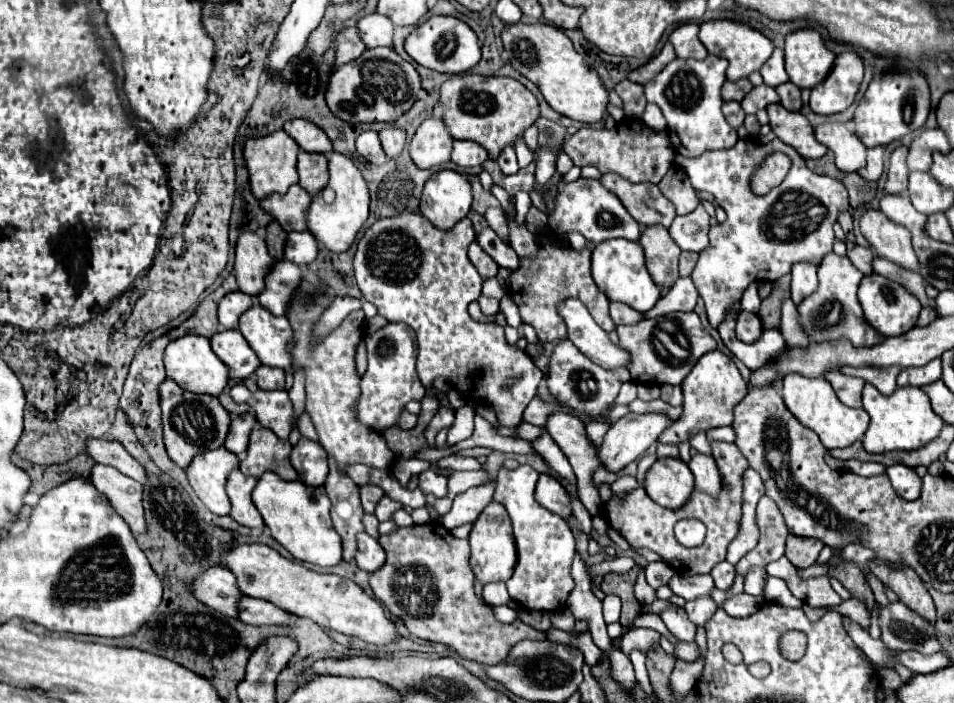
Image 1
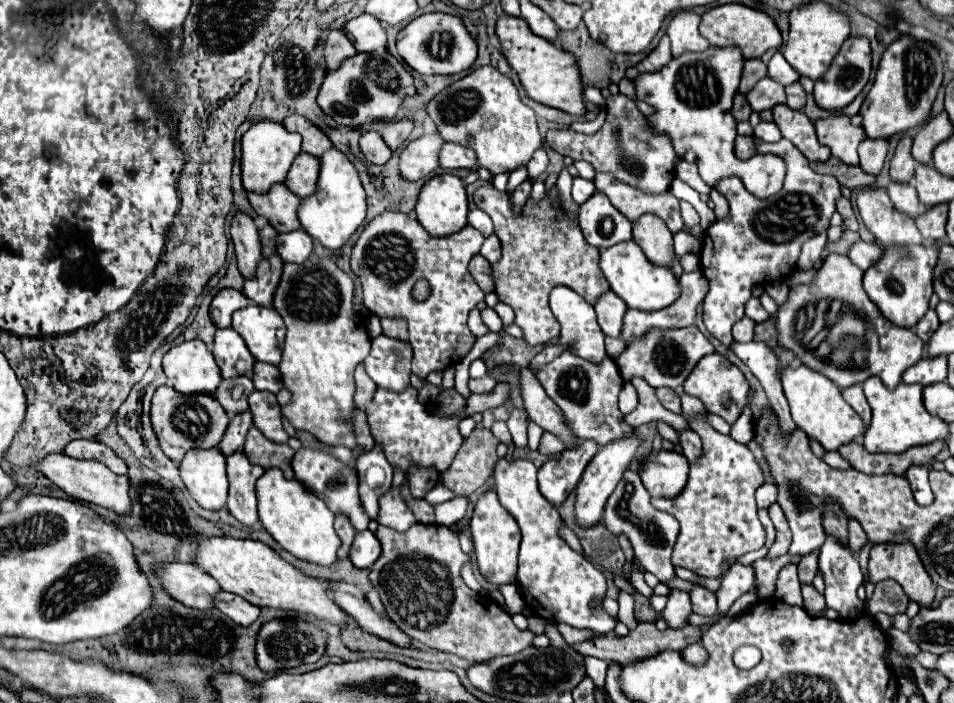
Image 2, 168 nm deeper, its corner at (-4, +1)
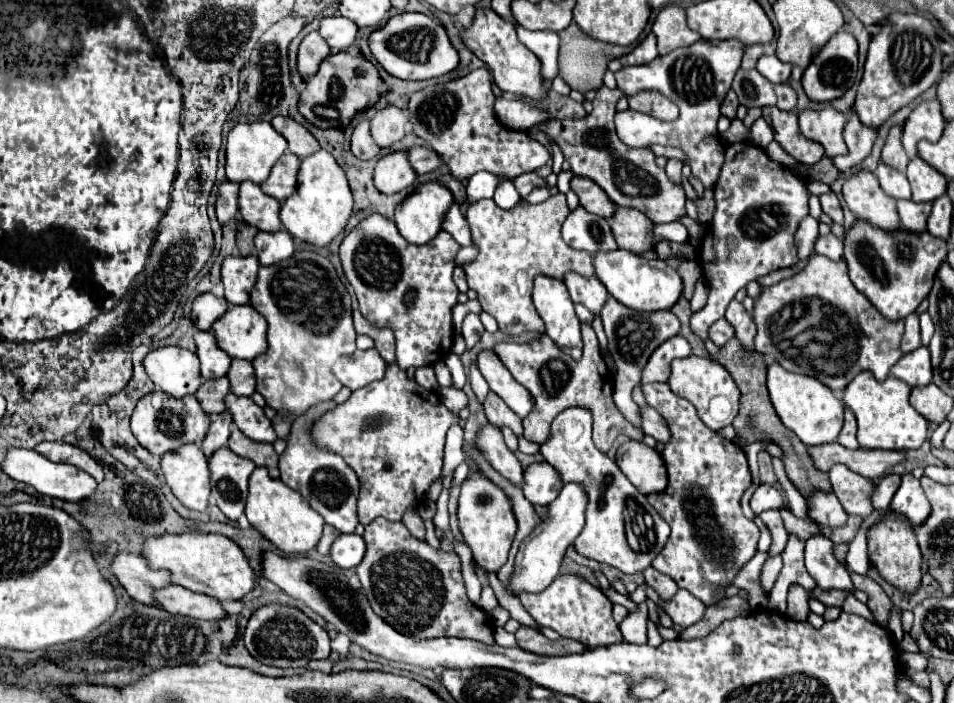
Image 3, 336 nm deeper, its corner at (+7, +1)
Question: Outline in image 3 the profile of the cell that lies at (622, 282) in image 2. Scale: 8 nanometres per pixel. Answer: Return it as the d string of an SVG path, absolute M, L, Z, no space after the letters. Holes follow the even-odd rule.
M617 248L613 252L597 252L595 276L603 282L607 292L617 302L621 302L627 308L633 308L637 312L653 312L653 310L671 308L683 290L681 278L673 268L669 268L669 266L663 268L659 264L659 260L647 260L643 256L637 256L633 252L625 252L621 248Z

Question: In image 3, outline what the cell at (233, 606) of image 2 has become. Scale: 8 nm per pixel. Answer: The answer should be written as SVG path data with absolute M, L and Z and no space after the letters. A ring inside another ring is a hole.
M181 586L161 588L155 592L155 598L159 606L171 614L181 614L181 616L191 616L191 618L211 620L211 622L219 622L229 616L223 610L221 602L217 602L213 596L195 594Z

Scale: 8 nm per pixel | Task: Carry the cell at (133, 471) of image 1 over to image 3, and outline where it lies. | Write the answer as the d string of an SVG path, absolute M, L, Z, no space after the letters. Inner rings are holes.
M41 442L35 446L35 450L39 454L43 454L45 458L53 460L53 462L65 462L65 464L73 464L85 472L89 472L97 482L101 482L105 478L103 466L93 460L85 450L67 444L67 442Z

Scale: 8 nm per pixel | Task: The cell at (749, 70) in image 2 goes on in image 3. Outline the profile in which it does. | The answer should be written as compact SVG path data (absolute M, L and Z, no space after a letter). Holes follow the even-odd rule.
M747 46L745 52L743 52L743 62L741 62L741 68L749 70L749 68L755 68L757 60L763 56L763 46Z

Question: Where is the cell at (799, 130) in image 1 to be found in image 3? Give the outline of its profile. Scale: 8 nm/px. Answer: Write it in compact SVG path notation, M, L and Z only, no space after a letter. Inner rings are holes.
M769 106L769 108L763 108L763 118L773 128L775 140L797 162L801 162L801 164L815 164L825 154L821 144L811 142L805 136L801 136L795 112L783 112L777 106Z

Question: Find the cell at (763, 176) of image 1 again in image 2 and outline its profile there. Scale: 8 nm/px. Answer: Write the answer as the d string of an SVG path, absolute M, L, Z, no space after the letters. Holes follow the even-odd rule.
M710 46L704 52L684 52L672 58L662 70L646 72L634 78L636 98L654 106L654 114L648 116L648 124L672 140L676 154L698 166L702 180L708 186L716 186L726 176L738 176L744 180L748 192L760 198L780 192L784 182L784 162L772 154L760 154L750 160L738 160L734 156L736 120L730 114L732 98L738 90L744 58L734 46L716 48Z

